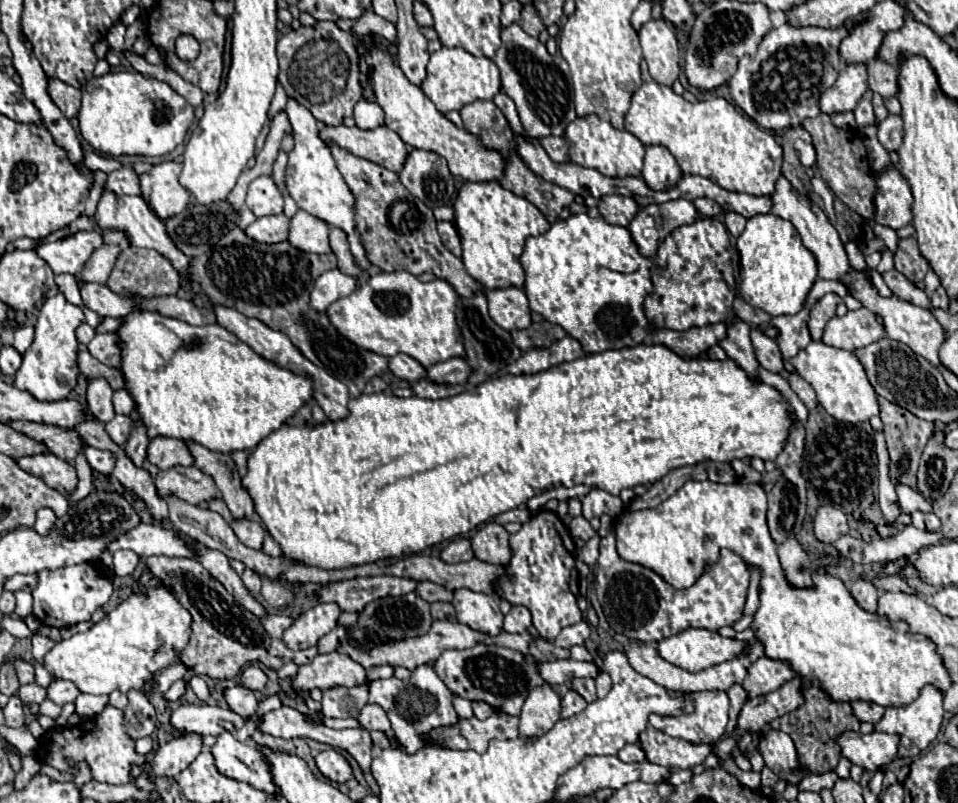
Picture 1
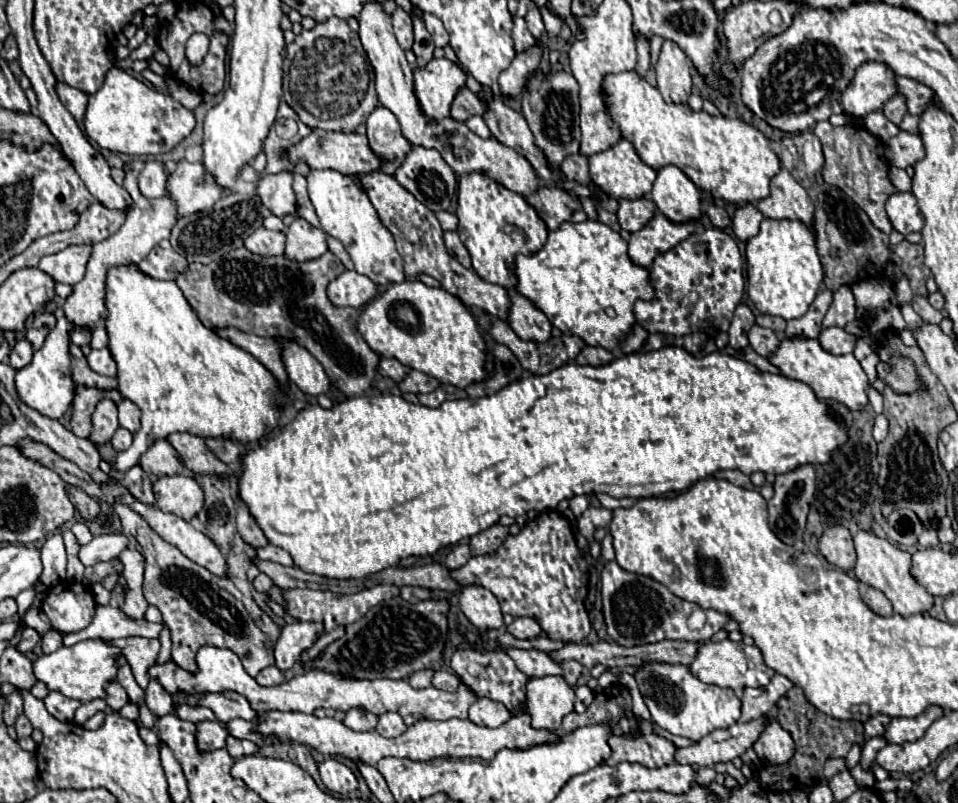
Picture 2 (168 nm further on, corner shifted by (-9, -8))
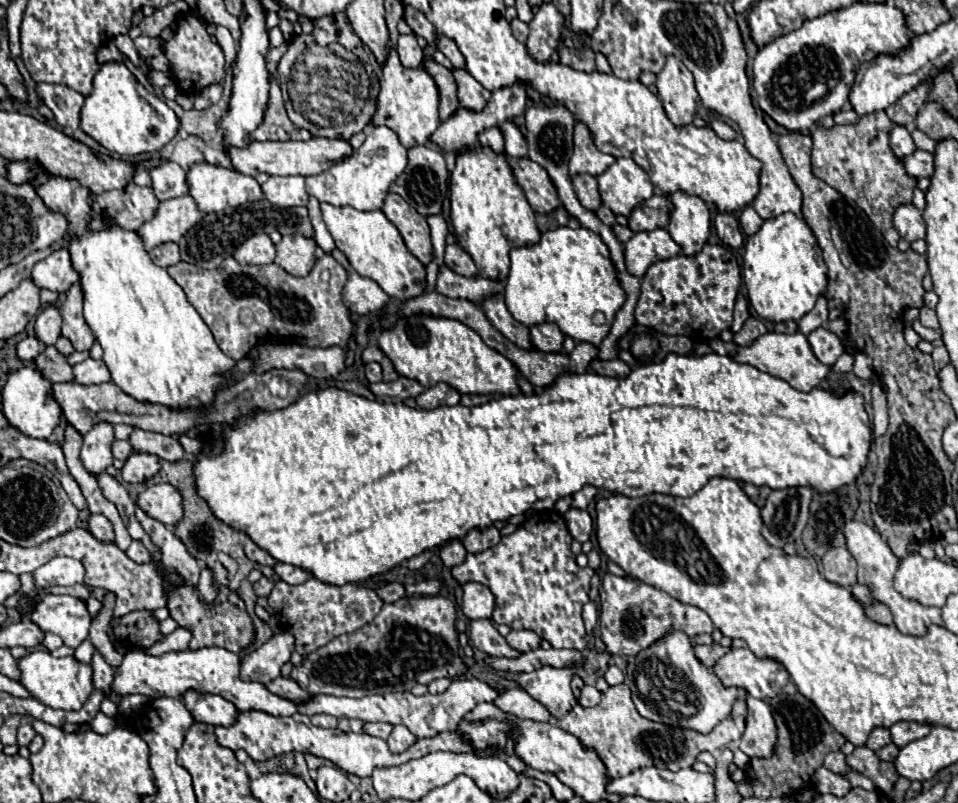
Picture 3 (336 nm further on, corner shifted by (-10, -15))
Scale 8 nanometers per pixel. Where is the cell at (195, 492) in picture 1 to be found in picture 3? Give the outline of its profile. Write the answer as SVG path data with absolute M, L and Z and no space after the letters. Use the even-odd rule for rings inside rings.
M154 484L154 486L148 486L144 492L138 494L138 504L140 504L140 508L146 510L148 516L164 522L166 526L176 526L184 518L182 496L180 496L180 492L172 484Z

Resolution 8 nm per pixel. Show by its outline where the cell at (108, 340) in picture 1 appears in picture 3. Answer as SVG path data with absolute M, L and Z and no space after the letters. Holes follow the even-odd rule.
M88 358L74 366L74 382L78 384L104 384L110 380L110 370L102 360Z

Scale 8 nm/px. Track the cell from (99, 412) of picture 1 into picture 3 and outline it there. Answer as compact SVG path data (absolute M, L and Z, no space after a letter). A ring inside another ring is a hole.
M98 422L86 436L82 444L82 462L88 472L98 474L104 472L106 466L114 462L112 456L112 442L114 442L114 424Z

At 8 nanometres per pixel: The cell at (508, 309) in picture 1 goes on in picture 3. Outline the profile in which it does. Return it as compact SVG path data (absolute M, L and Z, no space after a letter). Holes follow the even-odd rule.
M544 322L544 324L530 326L530 340L532 340L532 346L536 350L542 350L542 352L560 352L562 350L564 334L560 332L560 328L556 328L556 324Z

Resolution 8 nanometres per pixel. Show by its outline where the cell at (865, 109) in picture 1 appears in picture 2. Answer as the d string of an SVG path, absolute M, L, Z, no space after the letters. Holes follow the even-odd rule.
M875 111L875 113L869 113L865 117L865 127L875 135L879 137L881 141L889 141L891 137L895 137L895 133L899 133L899 127L895 123L891 123L883 111Z

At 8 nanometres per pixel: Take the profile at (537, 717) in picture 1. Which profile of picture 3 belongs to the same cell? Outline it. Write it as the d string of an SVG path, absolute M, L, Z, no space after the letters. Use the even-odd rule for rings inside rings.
M544 666L530 674L518 674L518 684L534 700L538 700L550 712L552 718L560 720L578 704L570 690L572 674L576 674L574 668L556 670L556 668Z

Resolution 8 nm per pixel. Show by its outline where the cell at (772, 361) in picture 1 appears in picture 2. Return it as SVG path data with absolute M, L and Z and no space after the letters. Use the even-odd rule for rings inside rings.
M757 323L749 329L747 333L747 339L749 339L749 345L763 357L767 357L769 353L773 353L779 345L779 339L777 335L771 331L771 329L765 329L765 327L759 327Z

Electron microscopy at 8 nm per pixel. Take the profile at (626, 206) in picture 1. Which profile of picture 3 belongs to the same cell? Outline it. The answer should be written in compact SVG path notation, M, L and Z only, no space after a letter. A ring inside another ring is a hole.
M654 194L652 198L648 198L646 202L642 202L640 206L636 206L632 210L632 214L628 216L628 228L632 232L664 228L668 224L670 208L672 206L670 206L670 202L664 196Z

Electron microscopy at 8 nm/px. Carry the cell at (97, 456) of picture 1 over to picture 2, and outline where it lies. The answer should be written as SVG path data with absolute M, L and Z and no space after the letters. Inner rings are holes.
M135 263L111 267L105 279L105 307L105 329L109 335L107 349L117 363L119 393L133 401L143 413L141 429L133 437L133 445L115 455L115 469L131 469L151 443L165 439L175 431L187 431L199 437L233 437L243 443L253 443L263 437L267 425L275 427L279 423L283 409L279 399L279 395L283 395L281 383L275 381L275 377L247 351L207 329L175 281L155 281L153 277L147 277Z

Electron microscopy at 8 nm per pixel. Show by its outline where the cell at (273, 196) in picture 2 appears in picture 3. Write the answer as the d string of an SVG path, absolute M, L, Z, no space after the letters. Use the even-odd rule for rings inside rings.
M270 176L268 182L262 184L264 198L280 208L306 206L308 194L304 190L302 176Z

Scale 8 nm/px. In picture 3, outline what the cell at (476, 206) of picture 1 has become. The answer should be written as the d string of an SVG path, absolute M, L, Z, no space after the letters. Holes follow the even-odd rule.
M482 146L460 154L456 158L456 168L450 174L450 202L458 244L468 250L478 268L478 276L482 278L504 282L510 268L510 250L540 242L536 214L516 184L504 154L496 154Z

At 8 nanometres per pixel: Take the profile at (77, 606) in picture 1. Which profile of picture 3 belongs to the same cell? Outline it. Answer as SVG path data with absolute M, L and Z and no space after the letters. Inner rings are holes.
M44 594L38 602L24 602L24 620L32 620L44 632L58 634L66 646L78 648L86 638L92 618L84 600L74 596Z

